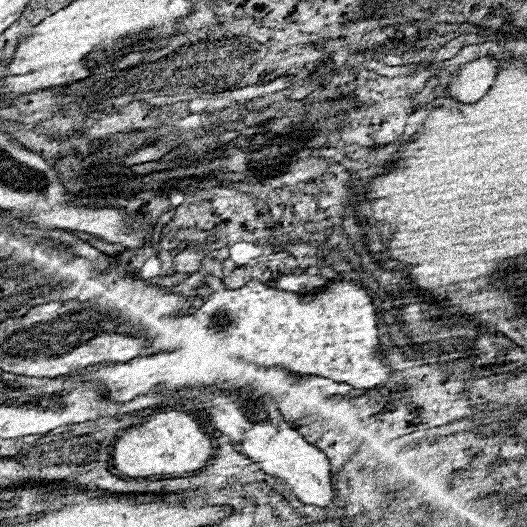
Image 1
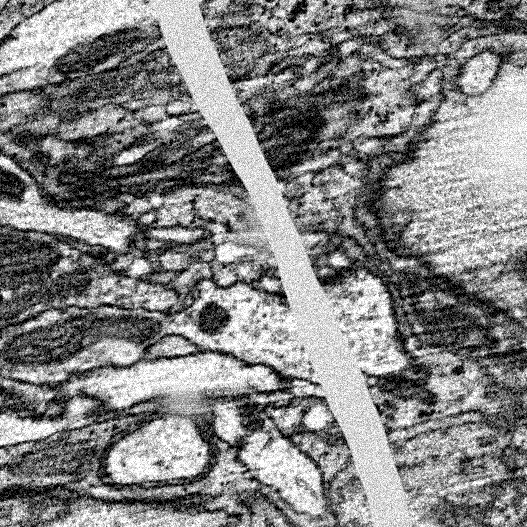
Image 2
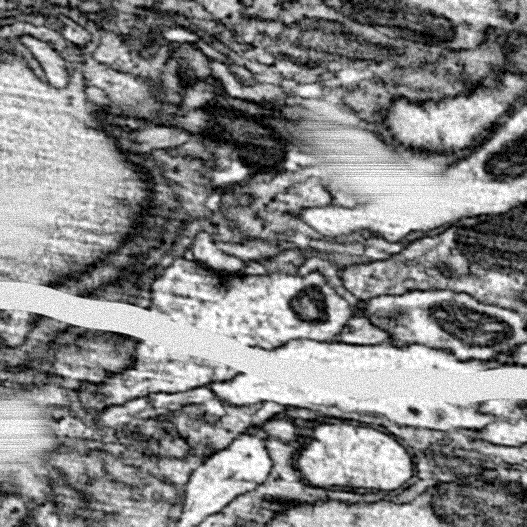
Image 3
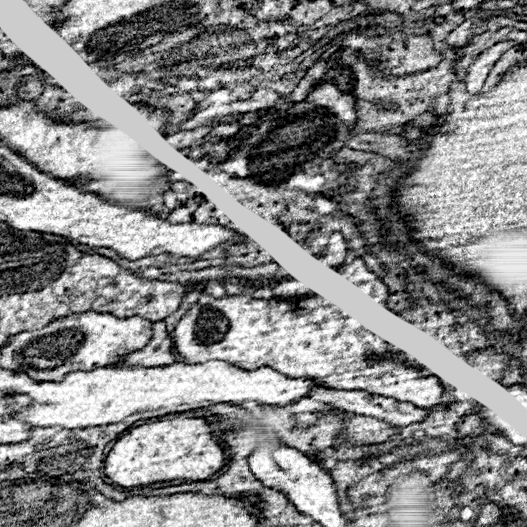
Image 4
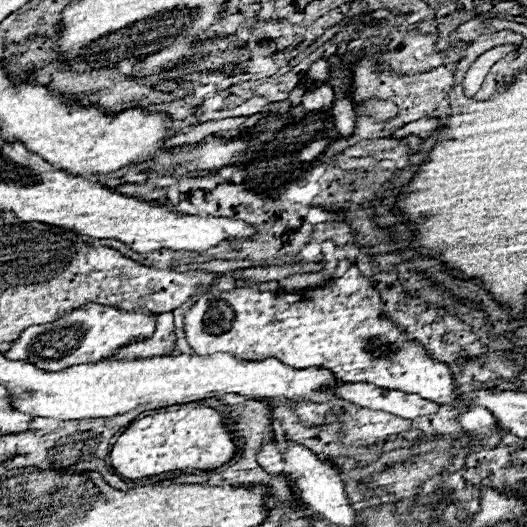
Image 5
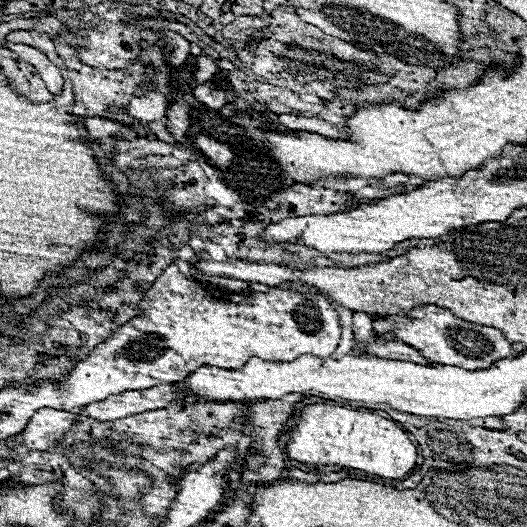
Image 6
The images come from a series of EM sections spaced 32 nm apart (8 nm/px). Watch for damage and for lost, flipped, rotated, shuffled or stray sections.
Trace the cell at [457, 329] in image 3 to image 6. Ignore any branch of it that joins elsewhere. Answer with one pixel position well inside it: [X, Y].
[442, 338]

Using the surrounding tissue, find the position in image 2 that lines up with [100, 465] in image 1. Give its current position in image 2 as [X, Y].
[93, 474]

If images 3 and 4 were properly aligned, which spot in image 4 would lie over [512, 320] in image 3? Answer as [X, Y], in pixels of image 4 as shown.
[9, 345]

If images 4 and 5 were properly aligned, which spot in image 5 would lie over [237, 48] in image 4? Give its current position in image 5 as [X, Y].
[232, 55]

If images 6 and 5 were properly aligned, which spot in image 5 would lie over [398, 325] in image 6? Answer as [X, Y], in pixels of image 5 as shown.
[128, 325]

